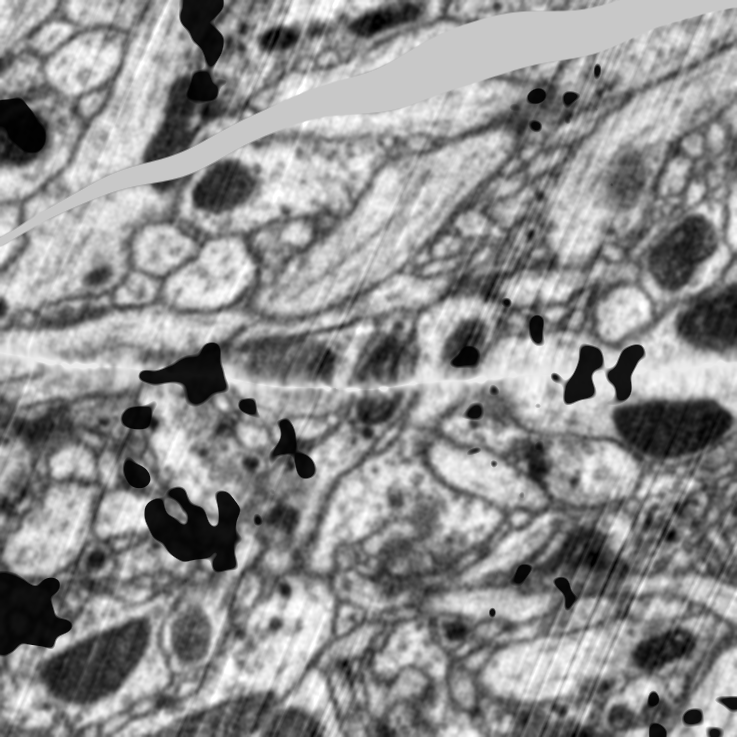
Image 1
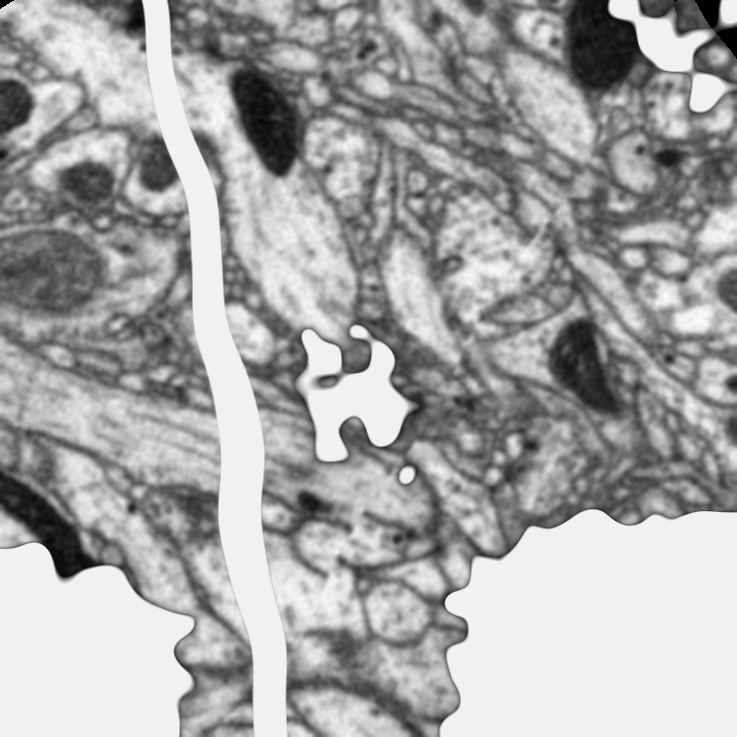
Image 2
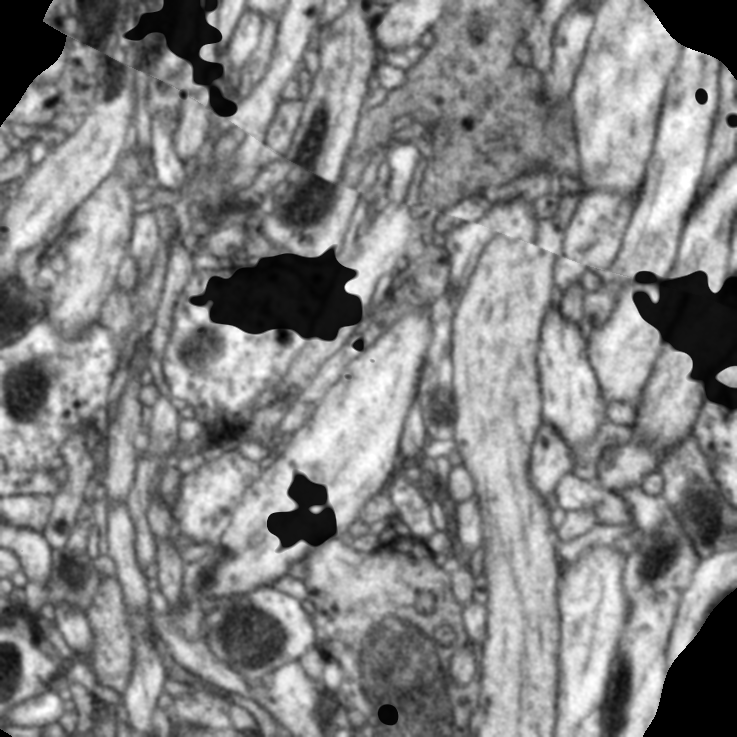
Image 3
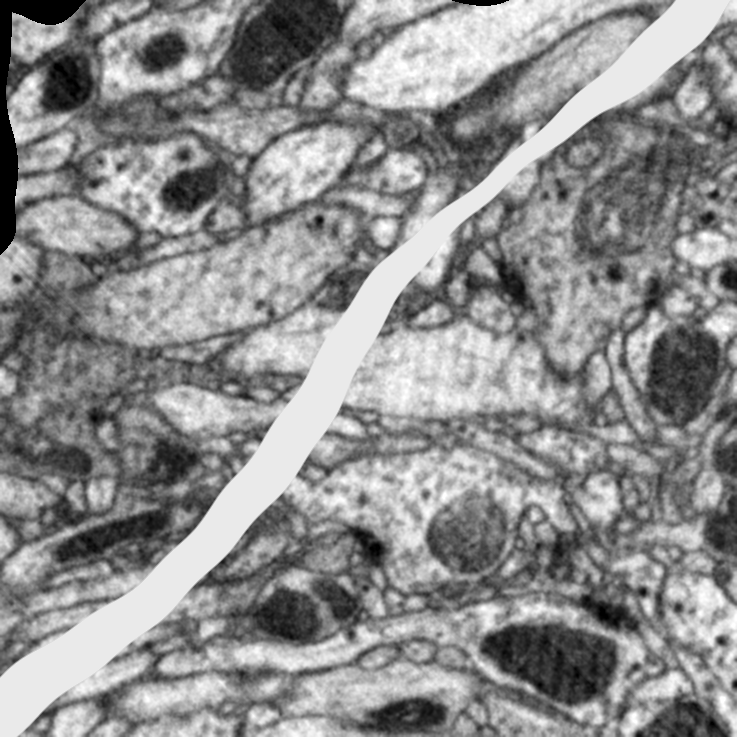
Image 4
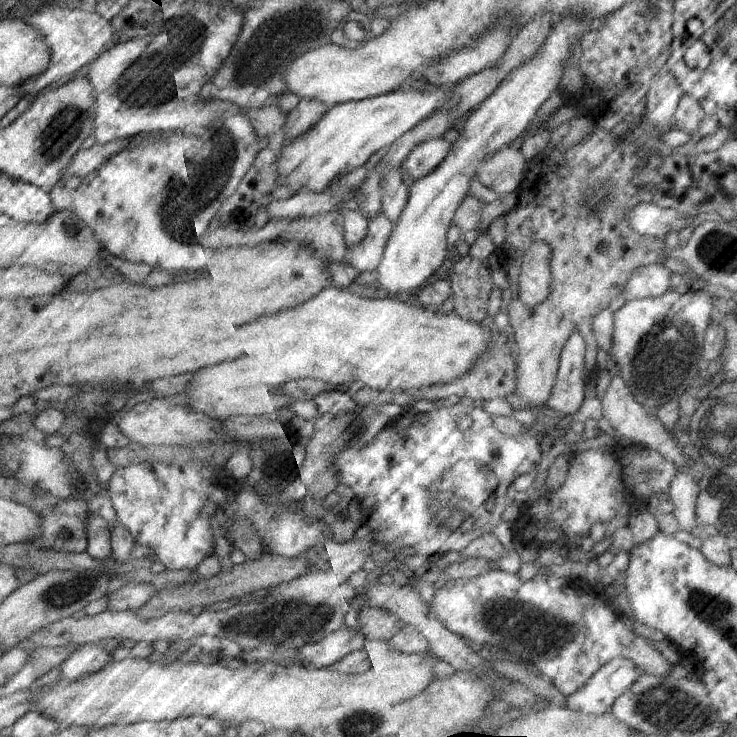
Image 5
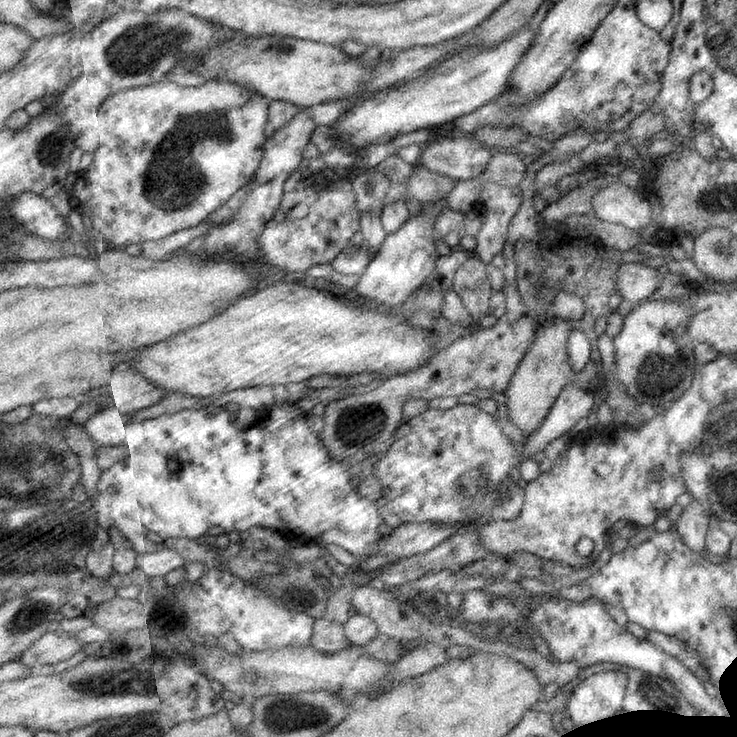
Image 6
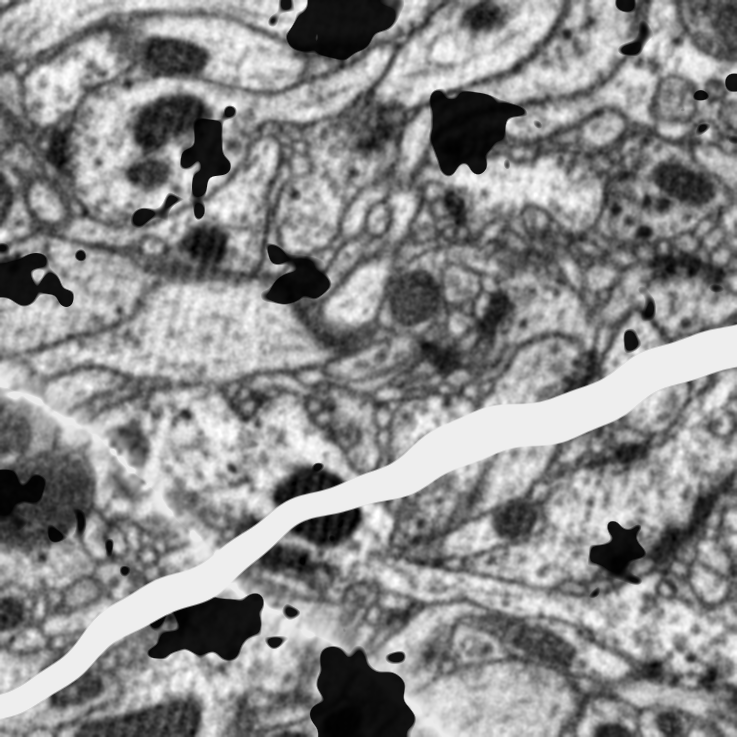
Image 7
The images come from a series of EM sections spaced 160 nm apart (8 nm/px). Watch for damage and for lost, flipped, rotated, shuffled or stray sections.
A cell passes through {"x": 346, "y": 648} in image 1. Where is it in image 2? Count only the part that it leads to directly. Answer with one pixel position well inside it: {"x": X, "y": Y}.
{"x": 665, "y": 261}

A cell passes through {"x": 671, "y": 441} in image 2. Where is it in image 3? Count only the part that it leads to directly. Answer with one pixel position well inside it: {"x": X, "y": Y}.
{"x": 280, "y": 134}

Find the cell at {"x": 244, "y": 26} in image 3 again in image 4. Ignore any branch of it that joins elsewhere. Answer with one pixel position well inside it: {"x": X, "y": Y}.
{"x": 95, "y": 682}

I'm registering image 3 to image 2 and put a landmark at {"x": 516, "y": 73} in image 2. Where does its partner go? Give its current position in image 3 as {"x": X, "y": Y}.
{"x": 51, "y": 382}

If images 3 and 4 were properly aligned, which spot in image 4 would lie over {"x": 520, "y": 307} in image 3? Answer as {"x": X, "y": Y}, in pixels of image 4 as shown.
{"x": 223, "y": 273}

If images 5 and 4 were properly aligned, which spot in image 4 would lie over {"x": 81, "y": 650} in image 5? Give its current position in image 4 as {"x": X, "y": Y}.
{"x": 59, "y": 620}

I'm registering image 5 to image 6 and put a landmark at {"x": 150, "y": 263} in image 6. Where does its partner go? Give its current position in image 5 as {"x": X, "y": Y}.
{"x": 156, "y": 293}

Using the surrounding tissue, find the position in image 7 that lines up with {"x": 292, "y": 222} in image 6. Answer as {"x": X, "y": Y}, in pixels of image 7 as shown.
{"x": 278, "y": 215}

